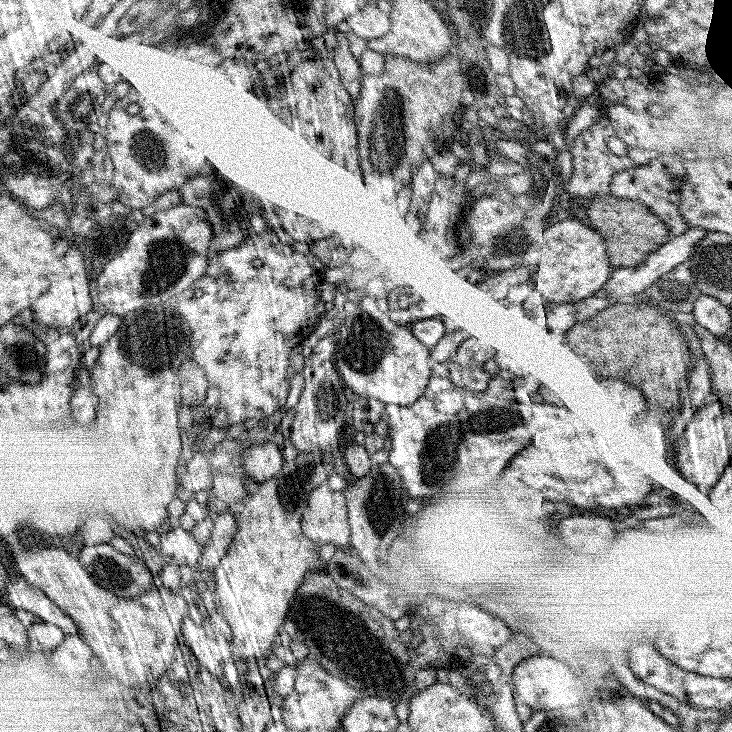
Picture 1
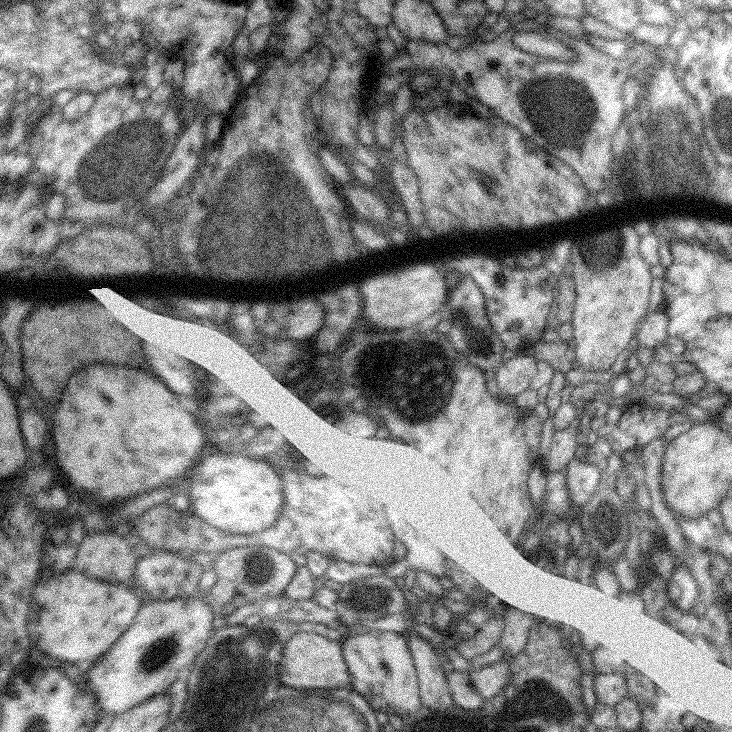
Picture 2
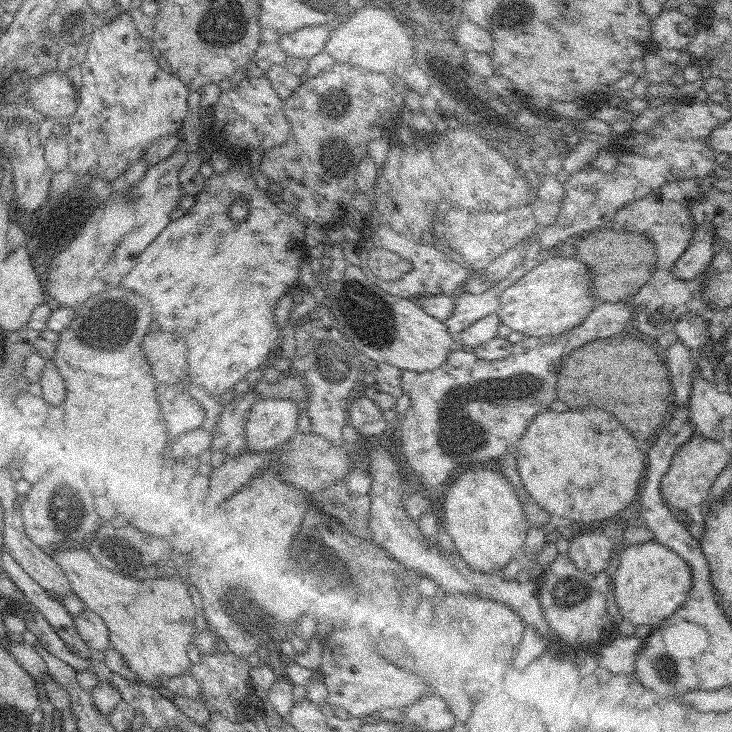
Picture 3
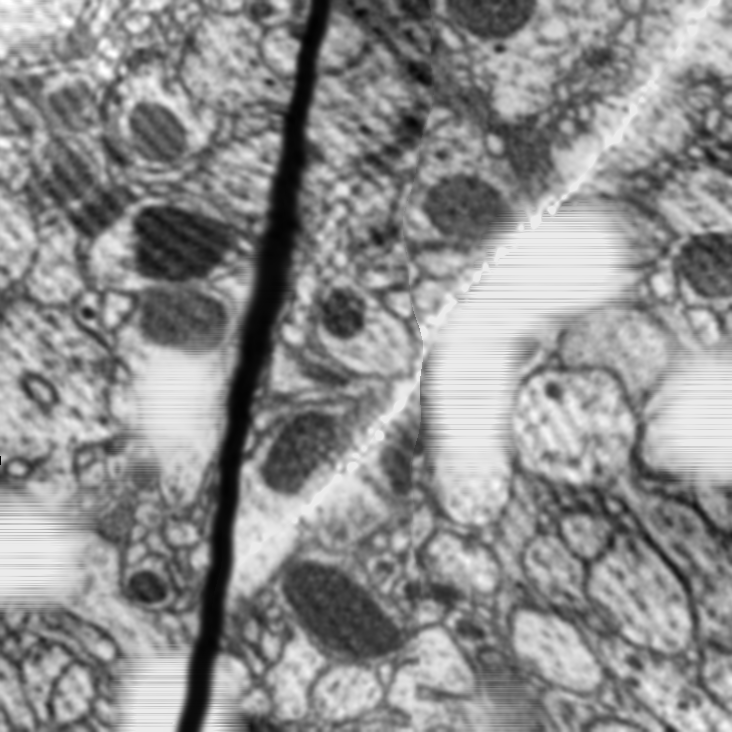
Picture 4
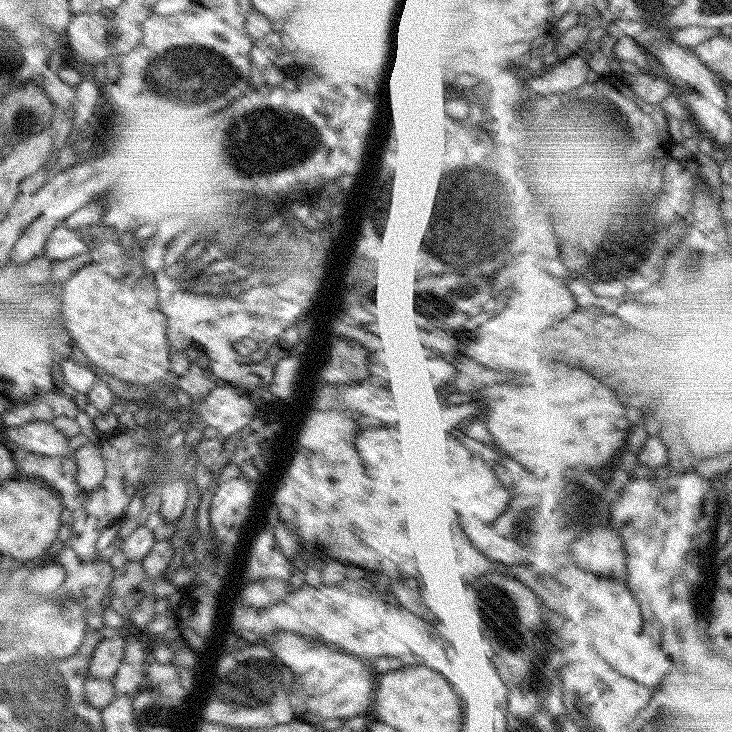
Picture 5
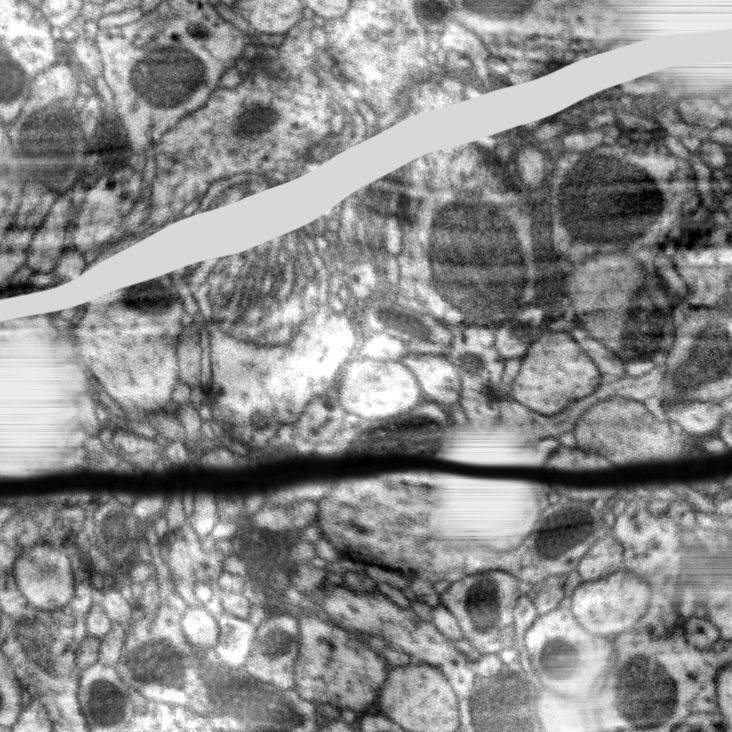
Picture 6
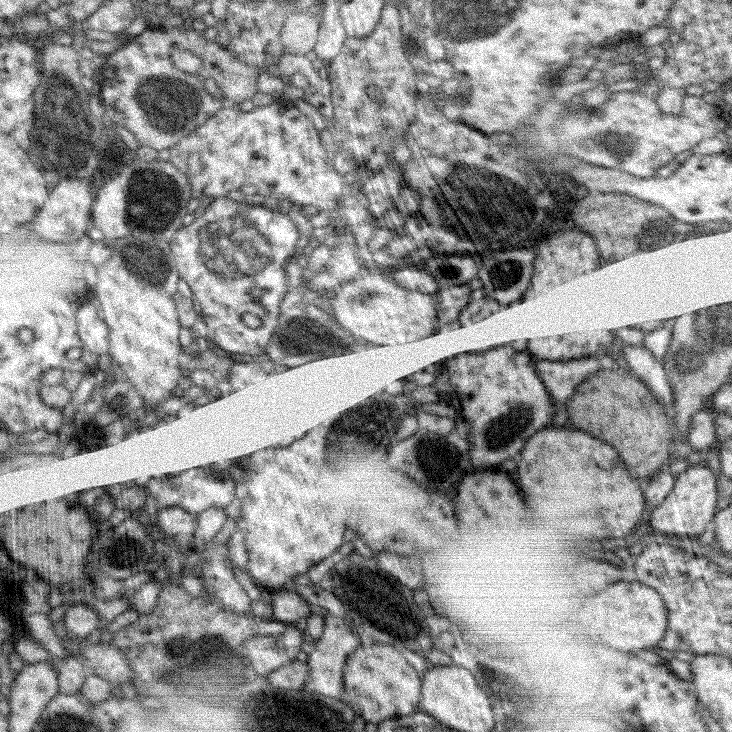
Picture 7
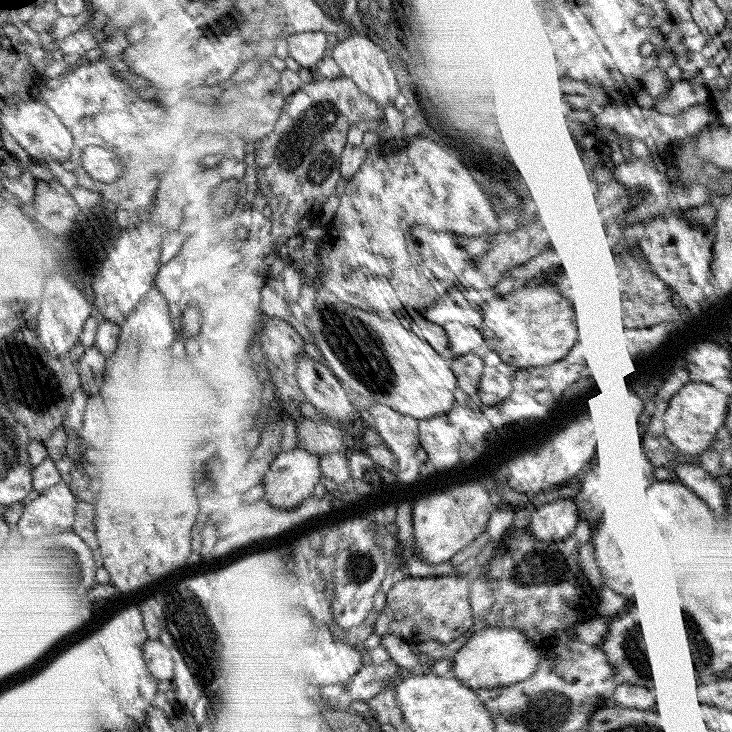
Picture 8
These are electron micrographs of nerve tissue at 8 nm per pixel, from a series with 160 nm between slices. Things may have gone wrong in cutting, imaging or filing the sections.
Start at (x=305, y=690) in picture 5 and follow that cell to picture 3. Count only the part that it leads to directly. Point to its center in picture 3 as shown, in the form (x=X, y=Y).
(x=432, y=713)

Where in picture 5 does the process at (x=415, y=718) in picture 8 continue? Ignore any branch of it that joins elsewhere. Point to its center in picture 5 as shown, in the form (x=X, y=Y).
(x=419, y=701)

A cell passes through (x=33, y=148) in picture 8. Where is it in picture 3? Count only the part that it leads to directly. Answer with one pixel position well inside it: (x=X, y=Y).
(x=53, y=93)

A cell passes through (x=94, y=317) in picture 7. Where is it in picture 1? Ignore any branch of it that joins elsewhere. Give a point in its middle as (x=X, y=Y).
(x=83, y=403)

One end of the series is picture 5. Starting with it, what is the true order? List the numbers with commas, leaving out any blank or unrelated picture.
5, 6, 2, 7, 4, 1, 3, 8

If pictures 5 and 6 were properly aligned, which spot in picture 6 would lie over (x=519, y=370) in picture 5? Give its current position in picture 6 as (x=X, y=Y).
(x=548, y=424)

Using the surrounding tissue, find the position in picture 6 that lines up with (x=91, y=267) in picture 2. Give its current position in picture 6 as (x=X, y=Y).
(x=616, y=302)

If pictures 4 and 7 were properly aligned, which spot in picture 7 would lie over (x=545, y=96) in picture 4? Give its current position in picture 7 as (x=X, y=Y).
(x=549, y=89)

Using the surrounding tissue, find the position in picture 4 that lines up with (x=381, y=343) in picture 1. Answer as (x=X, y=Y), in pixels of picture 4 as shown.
(x=362, y=318)

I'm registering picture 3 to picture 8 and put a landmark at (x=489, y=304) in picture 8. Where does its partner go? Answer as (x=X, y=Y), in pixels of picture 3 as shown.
(x=514, y=280)

